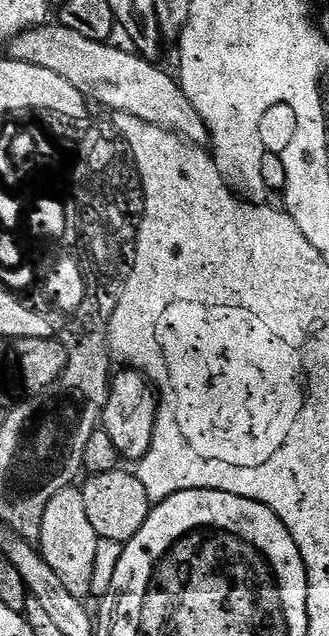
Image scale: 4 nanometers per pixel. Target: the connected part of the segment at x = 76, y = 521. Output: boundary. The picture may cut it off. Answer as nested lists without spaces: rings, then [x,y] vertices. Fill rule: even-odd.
[[[79,487],[63,488],[50,498],[46,514],[42,514],[42,530],[38,541],[40,555],[50,562],[50,570],[58,574],[59,580],[74,598],[84,600],[92,592],[92,583],[96,580],[96,555],[100,552],[102,541],[97,536],[90,518],[86,518],[84,493]]]

